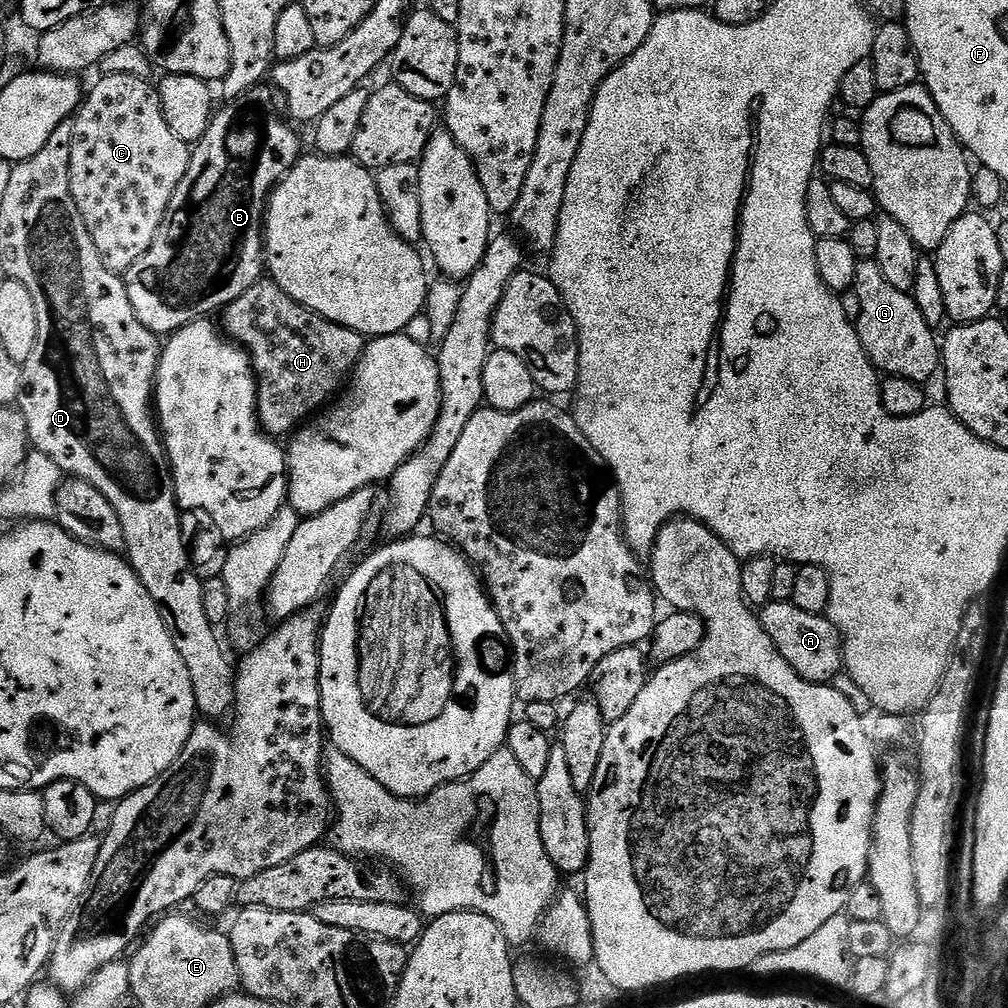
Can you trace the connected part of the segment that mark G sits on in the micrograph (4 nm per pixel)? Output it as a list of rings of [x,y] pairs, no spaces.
[[[861,260],[856,275],[856,287],[854,289],[862,302],[862,314],[854,322],[856,333],[870,358],[870,362],[876,367],[877,372],[884,376],[897,376],[913,380],[915,384],[927,385],[927,380],[932,375],[937,375],[942,364],[942,348],[938,343],[937,333],[922,318],[922,310],[918,310],[916,300],[911,294],[902,290],[894,290],[886,278],[882,278],[882,270],[878,270],[875,260]]]

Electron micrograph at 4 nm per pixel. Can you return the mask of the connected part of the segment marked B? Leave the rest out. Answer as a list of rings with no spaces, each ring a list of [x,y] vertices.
[[[267,87],[253,88],[252,91],[240,96],[237,100],[227,101],[223,105],[225,108],[221,112],[219,109],[213,115],[206,134],[192,148],[186,178],[182,178],[182,182],[178,182],[178,190],[174,190],[174,198],[170,198],[166,218],[162,218],[162,226],[158,226],[158,234],[154,234],[154,242],[150,246],[150,250],[146,250],[146,254],[142,254],[142,258],[138,258],[138,262],[134,262],[134,266],[130,266],[130,270],[123,273],[122,279],[126,286],[126,294],[130,294],[130,306],[134,306],[134,314],[138,314],[138,322],[142,322],[142,326],[146,326],[146,330],[155,332],[157,337],[167,337],[194,320],[211,317],[213,315],[211,312],[219,313],[229,304],[234,303],[239,296],[246,294],[246,290],[259,284],[262,279],[262,273],[266,268],[264,263],[264,213],[268,210],[268,198],[272,195],[276,185],[283,180],[284,175],[301,159],[300,136],[291,128],[293,125],[283,115],[280,117],[272,113],[271,95],[273,96],[273,93]]]

